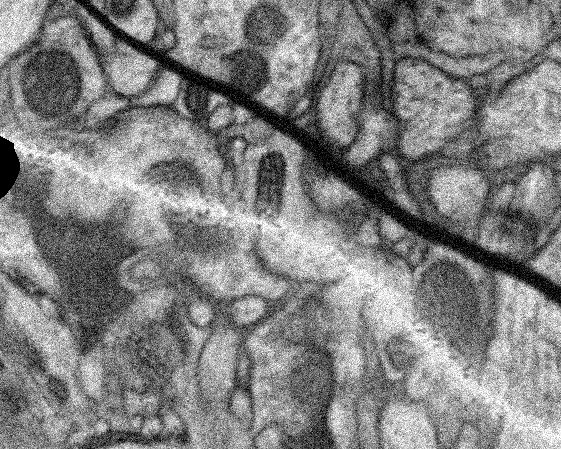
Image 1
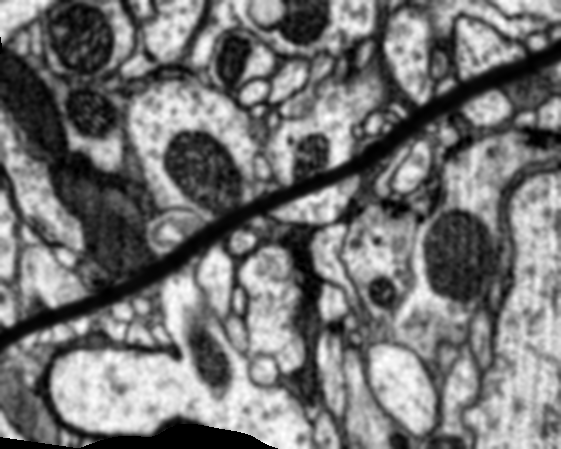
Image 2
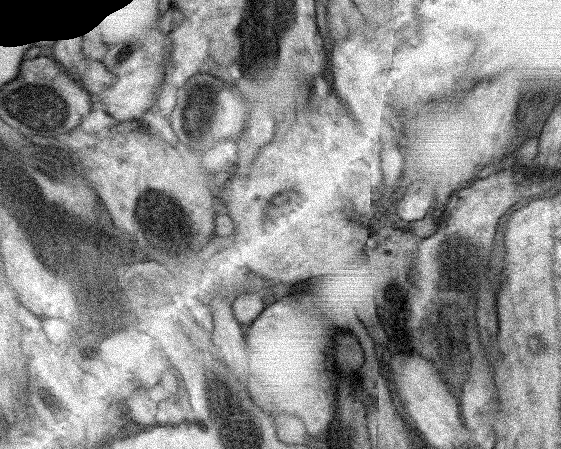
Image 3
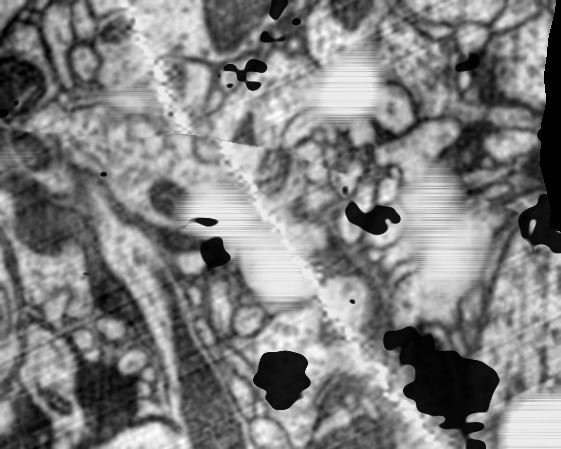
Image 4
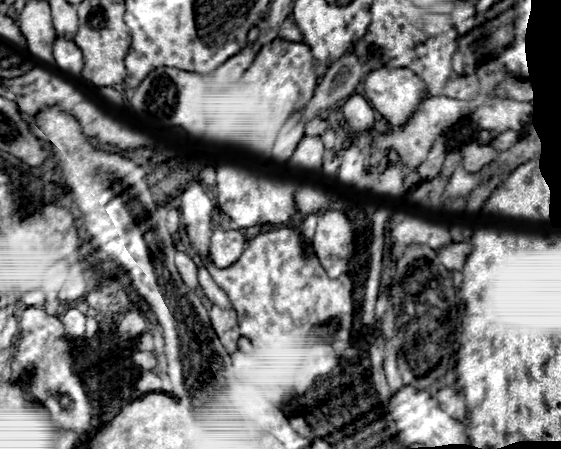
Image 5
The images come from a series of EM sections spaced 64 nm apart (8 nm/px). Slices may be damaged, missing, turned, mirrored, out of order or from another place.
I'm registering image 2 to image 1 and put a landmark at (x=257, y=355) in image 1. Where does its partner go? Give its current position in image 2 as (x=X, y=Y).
(x=249, y=285)

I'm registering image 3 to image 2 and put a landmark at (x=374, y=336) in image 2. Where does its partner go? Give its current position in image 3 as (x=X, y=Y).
(x=392, y=345)

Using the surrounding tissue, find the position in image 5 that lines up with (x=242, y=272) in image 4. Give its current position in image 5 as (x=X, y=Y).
(x=220, y=192)

